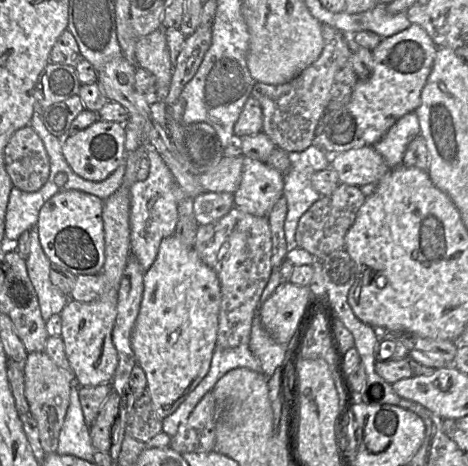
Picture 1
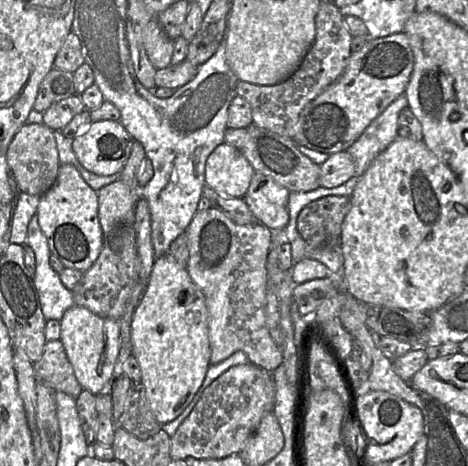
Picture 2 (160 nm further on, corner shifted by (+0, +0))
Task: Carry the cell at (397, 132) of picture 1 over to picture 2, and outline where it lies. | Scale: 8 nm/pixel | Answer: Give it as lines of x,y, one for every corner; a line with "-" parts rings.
405,94
395,99
346,151
354,159
356,177
361,177
374,159
398,136
397,120
401,110
408,107

